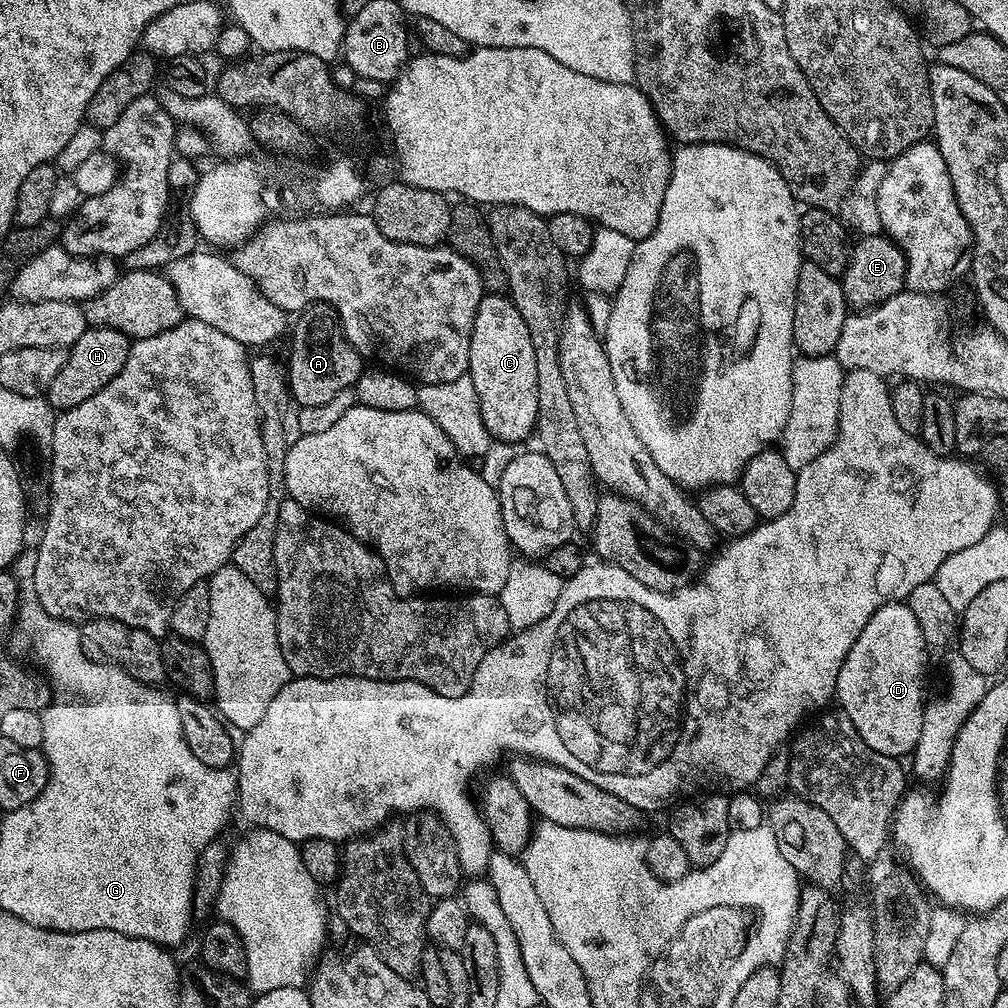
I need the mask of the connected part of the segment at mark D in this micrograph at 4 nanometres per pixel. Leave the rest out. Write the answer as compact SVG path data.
M893 602L883 604L870 618L870 622L866 622L866 630L858 634L854 646L850 646L850 654L846 654L846 662L842 662L835 699L840 700L839 707L845 716L852 718L852 723L860 729L861 736L881 752L904 758L918 742L926 707L924 679L928 676L928 651L930 645L924 639L923 628L918 624L914 610L910 610L907 603Z

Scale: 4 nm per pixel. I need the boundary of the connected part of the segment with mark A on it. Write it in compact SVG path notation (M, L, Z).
M310 304L295 320L296 325L290 328L292 345L288 348L286 359L289 397L300 408L320 406L338 394L338 390L352 388L366 364L360 353L355 352L344 337L336 313L327 304Z

